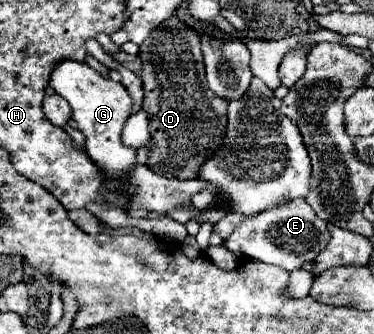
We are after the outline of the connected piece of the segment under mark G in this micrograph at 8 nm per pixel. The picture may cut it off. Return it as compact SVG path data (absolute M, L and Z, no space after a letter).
M62 59L54 65L50 73L50 87L70 103L72 117L76 119L80 131L86 135L86 153L92 157L92 161L98 163L98 167L106 175L102 197L106 201L124 203L122 179L136 163L134 159L136 151L124 147L120 141L120 133L122 133L124 121L128 119L128 111L132 105L128 91L122 87L121 82L115 82L104 75L96 75L94 79L94 69L88 63L82 63L76 59Z

